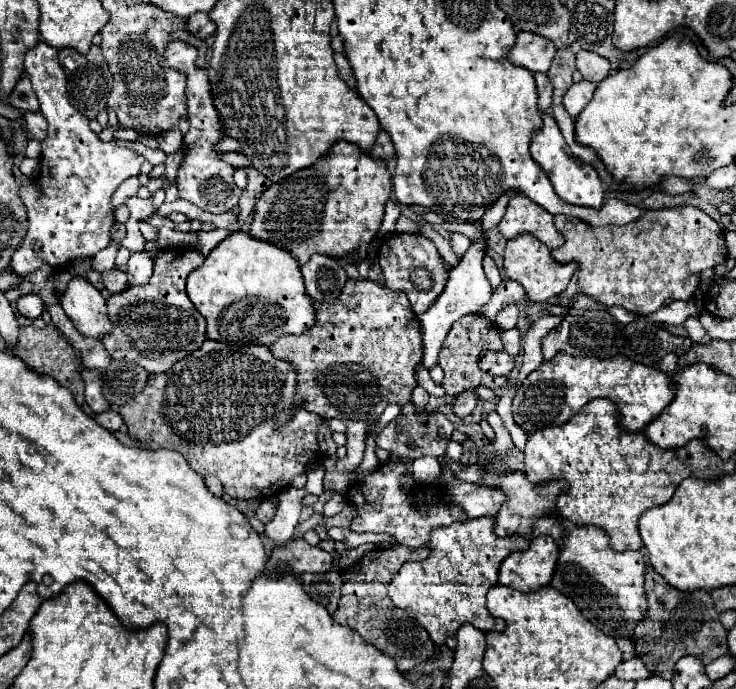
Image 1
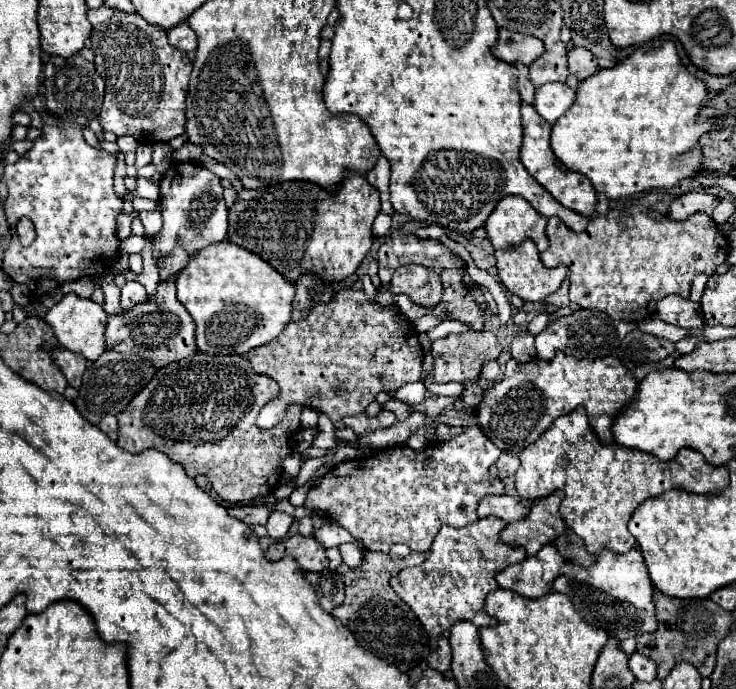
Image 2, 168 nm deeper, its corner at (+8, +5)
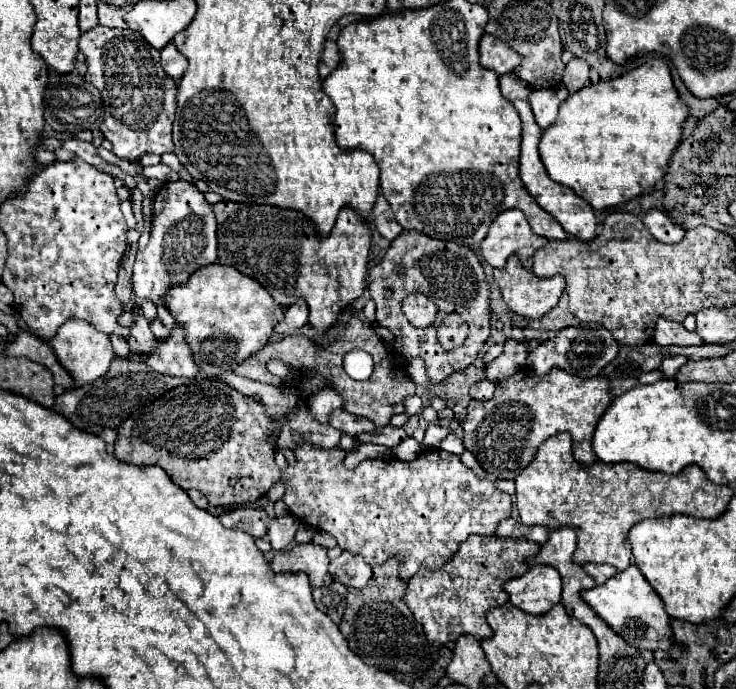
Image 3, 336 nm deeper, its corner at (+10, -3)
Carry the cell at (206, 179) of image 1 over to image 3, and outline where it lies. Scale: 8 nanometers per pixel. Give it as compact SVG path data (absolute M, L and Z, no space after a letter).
M186 180L166 182L154 196L150 242L138 252L134 262L134 308L140 308L144 300L158 306L166 290L186 282L198 268L214 264L216 260L216 218L212 204L208 204L204 194Z

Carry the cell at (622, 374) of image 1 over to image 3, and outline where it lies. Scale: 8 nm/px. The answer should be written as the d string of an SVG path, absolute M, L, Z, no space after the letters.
M524 366L514 376L496 384L492 400L470 400L466 420L462 422L464 448L476 456L490 480L516 480L534 460L538 446L558 432L572 436L572 454L580 464L594 464L592 434L610 402L608 378L580 380L560 368L554 368L546 376L536 376Z

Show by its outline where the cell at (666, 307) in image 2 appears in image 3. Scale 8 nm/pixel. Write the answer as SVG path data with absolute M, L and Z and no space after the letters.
M658 320L654 342L660 346L700 346L702 338L696 332L684 330L682 324L672 320Z

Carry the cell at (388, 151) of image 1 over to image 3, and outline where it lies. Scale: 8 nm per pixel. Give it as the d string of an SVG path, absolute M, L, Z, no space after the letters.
M378 196L378 202L376 202L376 206L374 206L374 224L376 224L378 232L380 232L386 240L390 240L390 242L392 242L394 238L398 238L400 232L402 232L402 226L396 224L394 214L392 214L392 208L390 208L390 204L386 202L384 196Z

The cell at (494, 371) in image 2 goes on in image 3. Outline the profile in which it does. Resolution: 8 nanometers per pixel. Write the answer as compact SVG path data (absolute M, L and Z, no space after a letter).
M480 380L480 382L476 382L472 388L470 388L470 396L474 398L474 400L490 400L492 398L492 394L494 394L494 384L492 382L488 382L488 380Z

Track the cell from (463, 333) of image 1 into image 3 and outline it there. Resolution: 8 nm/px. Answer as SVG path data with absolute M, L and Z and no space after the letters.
M446 316L442 318L438 326L438 342L444 350L454 350L464 344L466 336L466 322L458 316Z

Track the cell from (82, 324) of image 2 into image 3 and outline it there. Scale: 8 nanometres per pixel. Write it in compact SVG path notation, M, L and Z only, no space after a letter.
M68 320L66 324L62 324L58 334L48 344L54 348L54 354L56 354L58 362L72 376L76 388L82 386L82 384L90 384L90 382L98 380L100 376L104 376L108 372L108 368L110 368L112 358L114 358L110 338L106 334L98 332L94 326L90 326L84 320Z

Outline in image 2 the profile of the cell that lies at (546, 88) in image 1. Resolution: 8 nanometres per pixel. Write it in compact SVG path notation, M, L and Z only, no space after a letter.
M516 64L516 68L520 70L520 76L518 76L518 90L520 90L520 96L526 104L534 104L534 92L536 88L532 86L530 82L530 74L528 74L528 66L524 64Z

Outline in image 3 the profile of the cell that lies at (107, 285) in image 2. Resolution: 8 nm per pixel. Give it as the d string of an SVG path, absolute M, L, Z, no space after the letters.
M110 336L110 340L113 346L114 353L117 357L126 359L130 355L130 349L128 341L119 336Z

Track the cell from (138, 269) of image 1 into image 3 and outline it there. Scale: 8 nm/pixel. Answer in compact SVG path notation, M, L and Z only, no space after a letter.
M134 310L134 326L130 330L132 334L128 338L128 344L130 344L132 354L148 356L150 352L154 352L154 348L158 348L158 342L150 332L150 324L146 322L140 310Z

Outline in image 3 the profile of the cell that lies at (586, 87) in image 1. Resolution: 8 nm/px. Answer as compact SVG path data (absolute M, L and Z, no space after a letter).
M532 90L528 96L528 102L532 106L534 118L540 128L548 128L556 122L560 100L556 98L554 90Z

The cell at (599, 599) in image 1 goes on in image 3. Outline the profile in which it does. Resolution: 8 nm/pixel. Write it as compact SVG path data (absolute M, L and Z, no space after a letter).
M630 564L624 572L618 572L606 584L584 590L582 598L628 644L632 644L640 650L652 650L652 652L658 650L658 648L670 650L670 644L672 644L670 642L672 640L670 616L666 614L660 596L650 588L650 584L646 584L646 580L642 578L640 570L634 564Z

